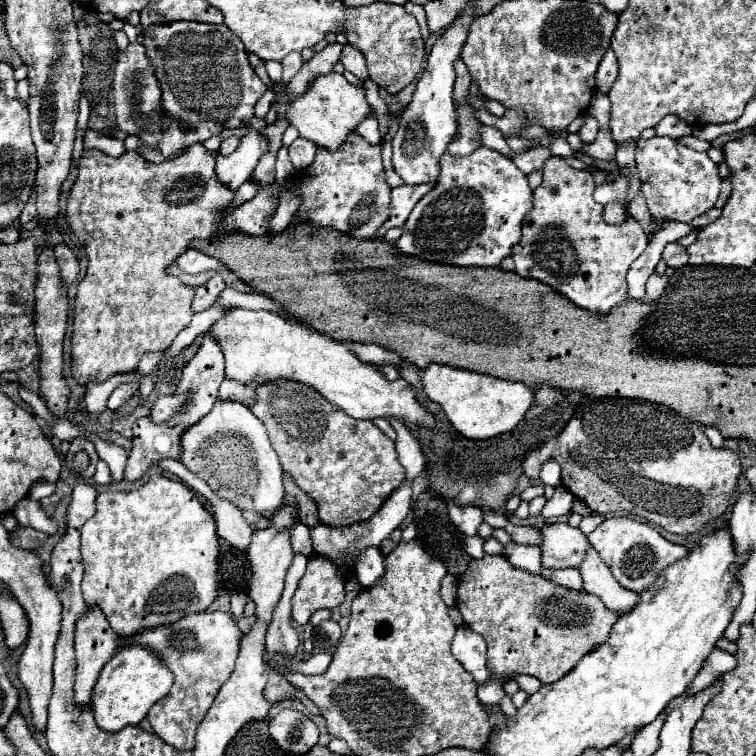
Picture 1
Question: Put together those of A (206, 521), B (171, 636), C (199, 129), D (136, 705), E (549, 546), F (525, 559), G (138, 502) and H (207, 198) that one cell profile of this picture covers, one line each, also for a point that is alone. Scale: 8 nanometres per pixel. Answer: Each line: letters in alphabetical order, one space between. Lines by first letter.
A G
B
C
D
E
F
H

